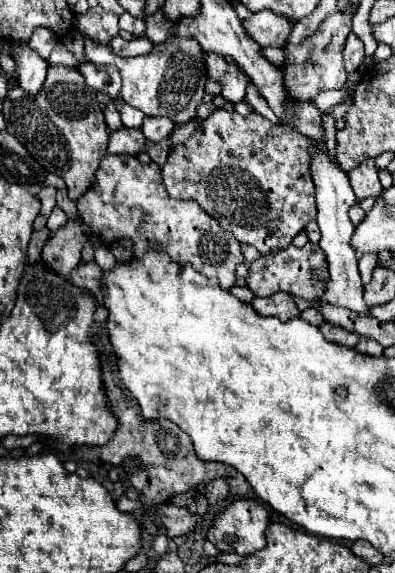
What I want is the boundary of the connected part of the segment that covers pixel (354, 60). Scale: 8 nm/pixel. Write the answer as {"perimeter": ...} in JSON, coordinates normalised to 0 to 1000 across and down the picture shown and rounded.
{"perimeter":[[[886,58],[881,68],[876,68],[876,82],[871,82],[871,117],[876,117],[876,127],[906,124],[916,106],[922,106],[922,79],[916,79],[916,72],[896,58]]]}

